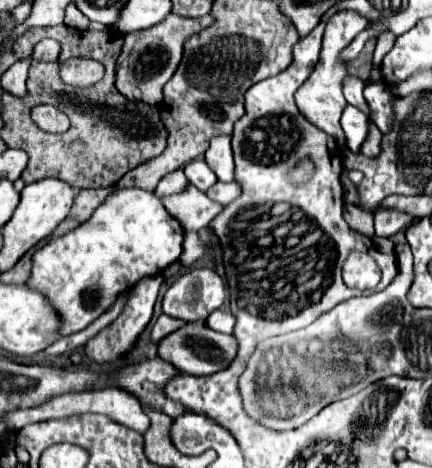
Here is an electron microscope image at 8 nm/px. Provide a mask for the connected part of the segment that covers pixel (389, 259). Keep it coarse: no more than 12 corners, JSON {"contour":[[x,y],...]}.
{"contour":[[370,238],[368,254],[374,254],[382,270],[376,290],[386,288],[396,276],[396,258],[382,254]]}

